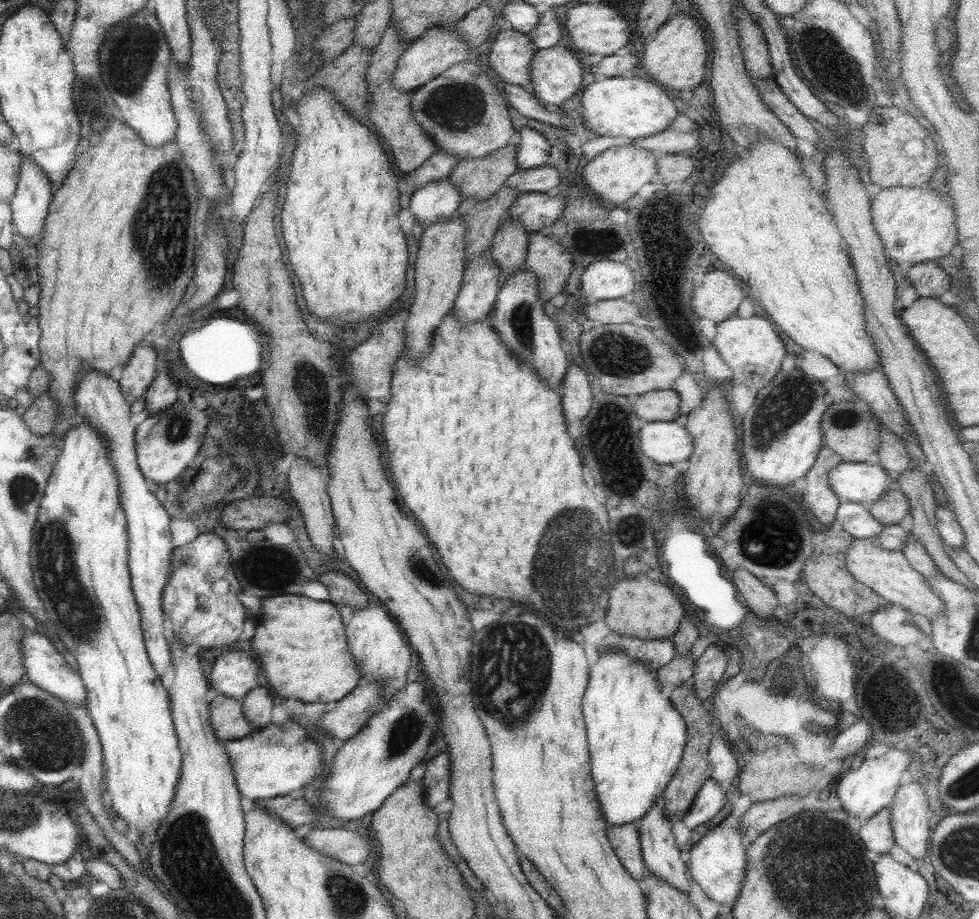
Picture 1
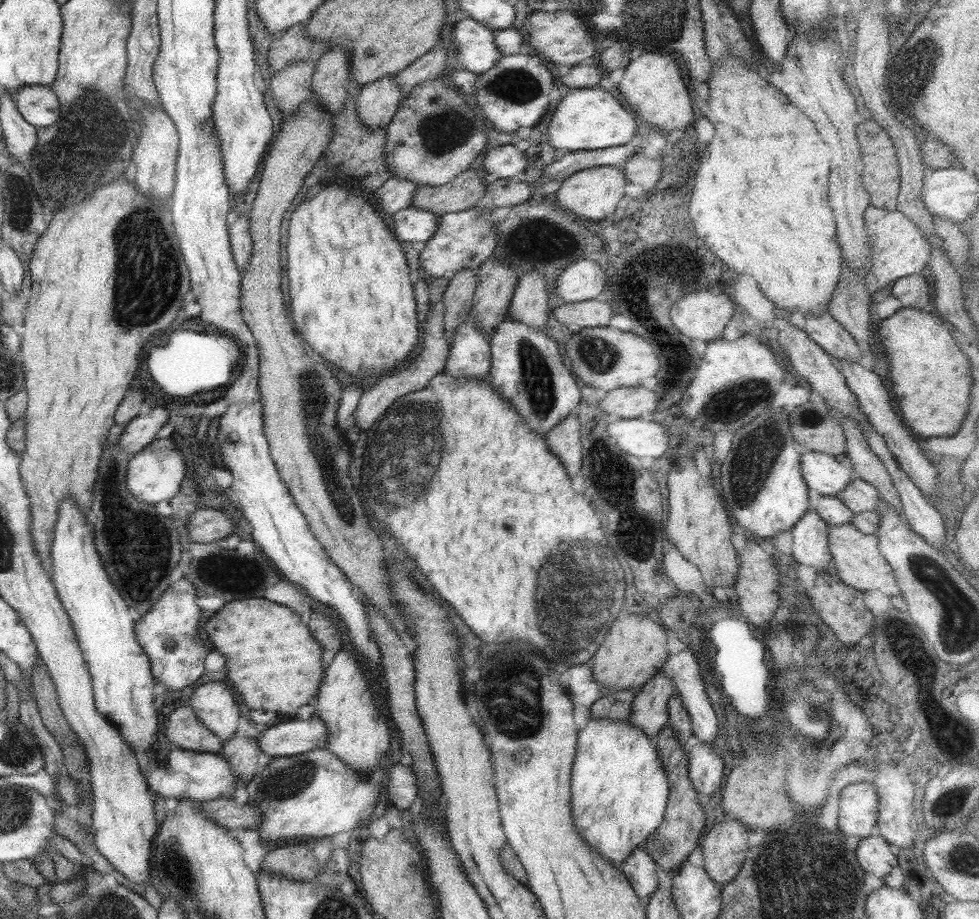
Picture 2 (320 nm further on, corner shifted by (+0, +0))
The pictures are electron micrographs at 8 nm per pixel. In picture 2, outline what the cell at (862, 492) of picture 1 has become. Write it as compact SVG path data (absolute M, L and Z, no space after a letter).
M822 452L801 453L799 468L808 490L815 490L823 496L835 497L852 479L846 462L837 462L834 456Z

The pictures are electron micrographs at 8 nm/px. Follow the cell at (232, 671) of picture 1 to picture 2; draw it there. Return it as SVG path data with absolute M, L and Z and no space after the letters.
M211 682L195 688L189 698L189 707L199 723L221 744L235 736L240 714L231 689L225 682Z

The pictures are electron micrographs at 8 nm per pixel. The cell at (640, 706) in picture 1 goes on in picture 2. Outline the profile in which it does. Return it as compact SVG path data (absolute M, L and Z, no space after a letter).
M588 718L588 721L583 725L583 730L579 731L577 734L575 749L569 779L571 819L575 830L593 852L596 852L603 860L619 868L620 864L634 851L634 848L643 846L648 836L659 826L665 811L669 787L664 770L661 768L661 761L657 756L655 740L649 741L649 739L645 737L643 731L639 731L639 728L631 726L628 721L613 722L606 718Z

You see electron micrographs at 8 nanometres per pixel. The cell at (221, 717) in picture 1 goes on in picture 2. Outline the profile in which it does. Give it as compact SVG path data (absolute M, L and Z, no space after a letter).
M191 707L177 708L166 717L163 736L177 749L215 754L221 750L221 741L199 723Z

